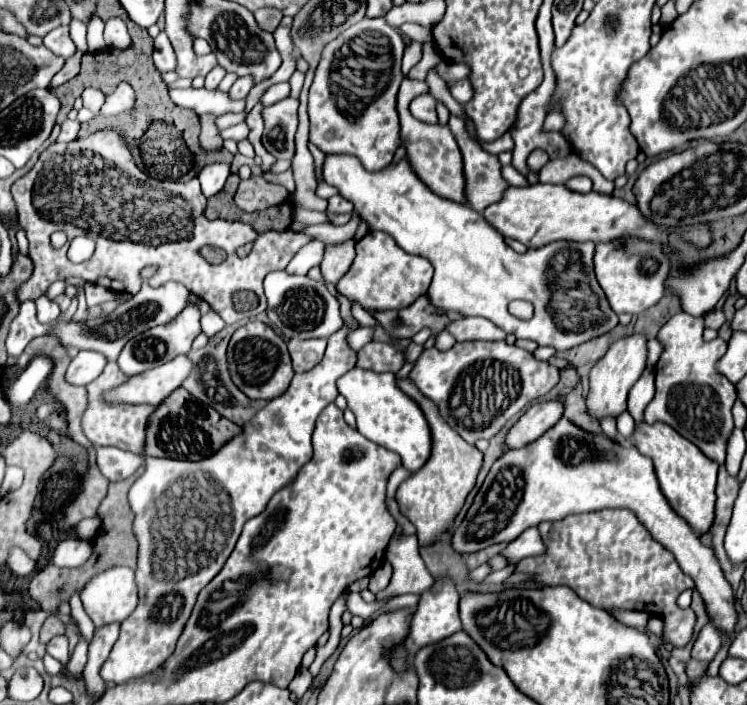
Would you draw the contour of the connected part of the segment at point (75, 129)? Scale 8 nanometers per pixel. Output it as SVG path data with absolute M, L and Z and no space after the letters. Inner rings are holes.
M65 119L61 123L61 135L59 135L59 141L74 141L78 138L78 133L80 130L80 123L75 121L75 119Z

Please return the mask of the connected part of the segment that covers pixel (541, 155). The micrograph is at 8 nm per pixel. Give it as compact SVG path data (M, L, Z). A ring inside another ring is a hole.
M535 149L535 151L531 151L531 155L529 155L529 159L527 159L527 165L529 165L533 171L539 171L547 161L549 161L549 155L547 155L543 149Z

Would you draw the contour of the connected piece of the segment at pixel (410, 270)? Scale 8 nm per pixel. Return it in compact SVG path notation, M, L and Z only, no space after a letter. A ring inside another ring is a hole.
M369 231L357 241L357 255L349 271L341 277L337 291L347 299L355 299L363 309L403 309L411 305L419 295L425 295L433 277L433 265L419 257L409 255L383 231Z

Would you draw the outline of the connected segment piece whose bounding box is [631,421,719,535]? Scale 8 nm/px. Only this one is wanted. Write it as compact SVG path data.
M645 421L635 423L631 445L639 453L653 459L661 491L675 513L679 513L695 533L707 533L715 517L715 483L719 465L715 461L709 461L691 441L675 433L675 429L667 427L663 421L655 421L655 425L647 425Z

